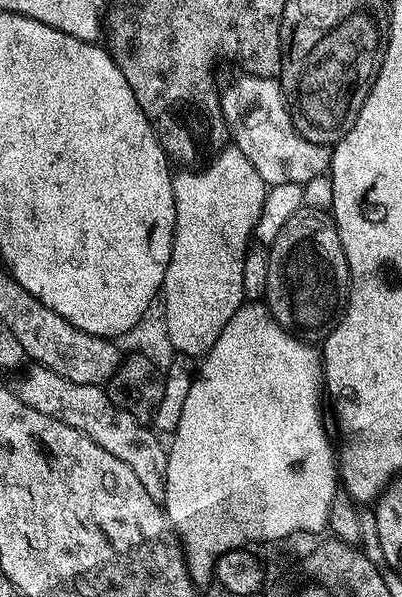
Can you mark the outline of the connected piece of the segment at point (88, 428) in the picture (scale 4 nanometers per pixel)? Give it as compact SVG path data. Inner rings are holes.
M38 363L30 367L32 369L20 379L17 386L19 398L26 405L41 411L41 415L56 417L61 423L69 423L69 427L89 435L89 439L105 447L109 455L117 455L121 463L133 467L133 475L141 479L145 491L149 491L149 495L153 495L155 501L162 502L166 498L167 449L164 442L162 445L158 441L160 438L144 422L133 419L133 415L118 409L100 386L73 383L57 375L57 371L46 369Z

